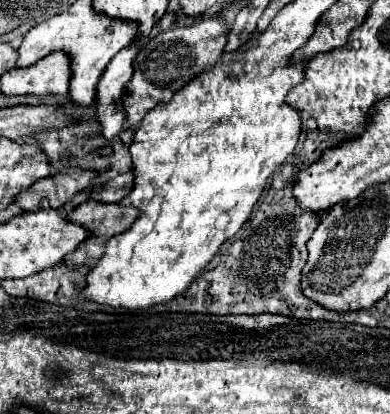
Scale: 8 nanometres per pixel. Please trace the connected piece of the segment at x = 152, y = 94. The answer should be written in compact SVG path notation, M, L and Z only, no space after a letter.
M207 18L189 28L177 26L169 32L163 32L163 34L157 34L155 38L151 38L137 54L135 64L133 64L135 74L133 74L131 82L125 86L123 106L127 112L127 120L125 120L123 128L135 130L141 124L147 110L151 110L159 102L169 102L169 98L183 84L187 84L197 74L209 70L209 66L213 66L223 54L223 48L227 44L227 32L229 32L227 24L223 24L215 18Z

